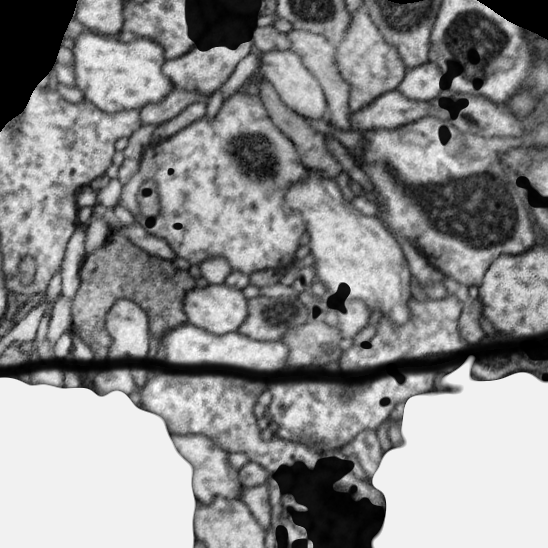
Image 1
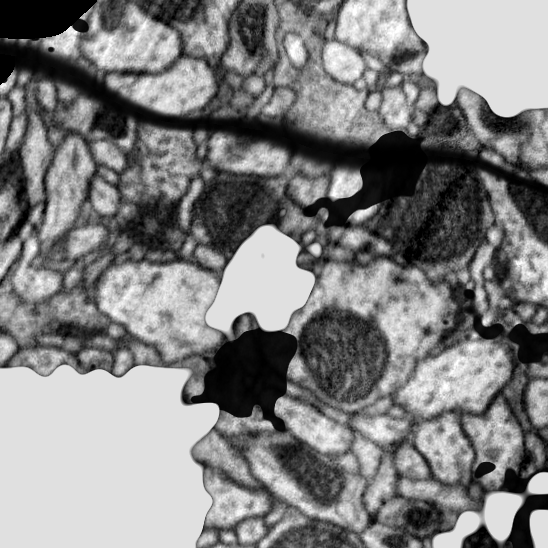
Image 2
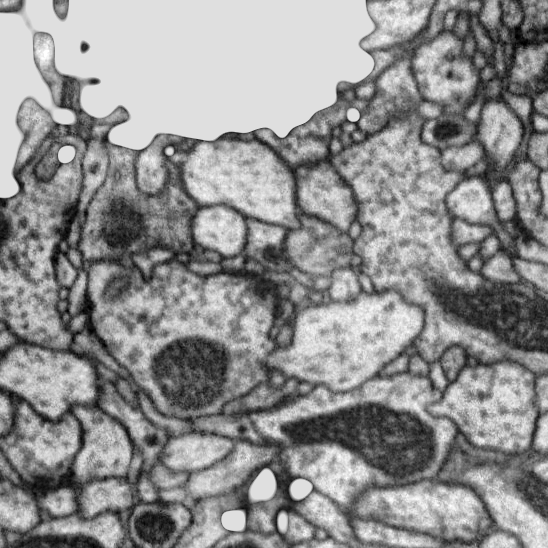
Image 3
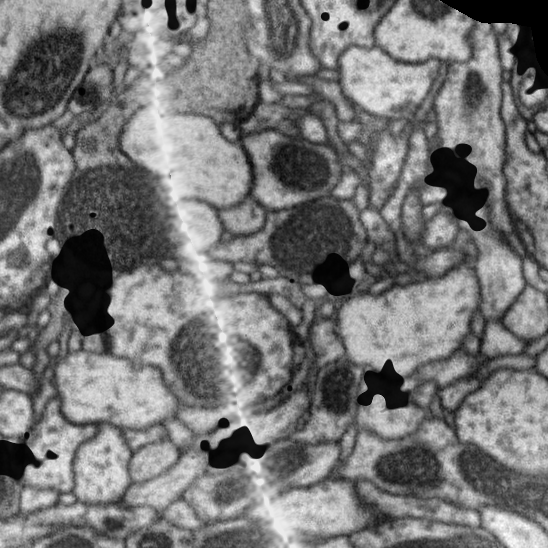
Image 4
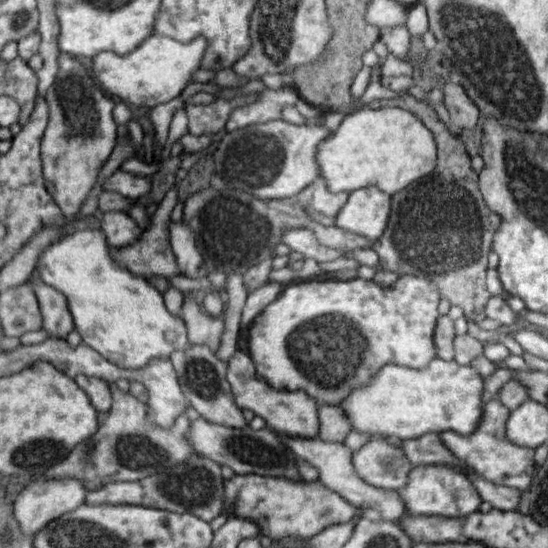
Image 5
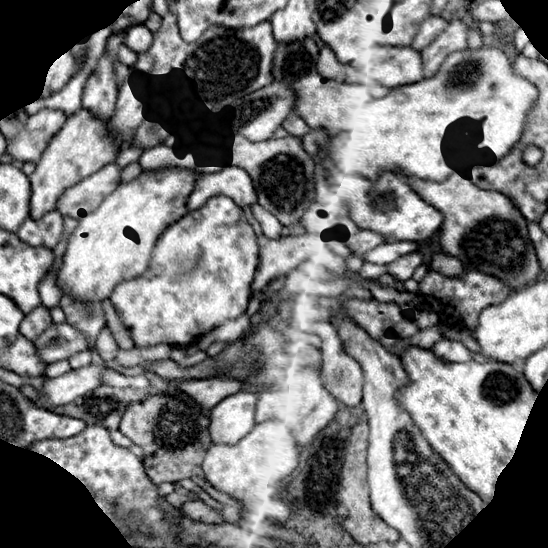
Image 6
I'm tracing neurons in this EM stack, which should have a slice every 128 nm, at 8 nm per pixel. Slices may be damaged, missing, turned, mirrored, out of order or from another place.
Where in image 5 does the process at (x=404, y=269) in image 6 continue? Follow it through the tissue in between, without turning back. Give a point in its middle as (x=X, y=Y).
(x=135, y=187)

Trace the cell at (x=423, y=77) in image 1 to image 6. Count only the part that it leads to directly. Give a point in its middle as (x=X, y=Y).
(x=137, y=38)

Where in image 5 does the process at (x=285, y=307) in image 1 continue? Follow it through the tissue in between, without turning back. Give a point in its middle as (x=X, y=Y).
(x=318, y=198)

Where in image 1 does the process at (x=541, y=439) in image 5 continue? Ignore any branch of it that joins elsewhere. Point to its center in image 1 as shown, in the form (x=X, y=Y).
(x=101, y=11)

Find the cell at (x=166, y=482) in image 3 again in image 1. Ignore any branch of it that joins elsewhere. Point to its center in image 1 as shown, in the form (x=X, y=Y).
(x=264, y=39)

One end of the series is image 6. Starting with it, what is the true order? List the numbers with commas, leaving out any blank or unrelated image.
6, 5, 4, 2, 3, 1

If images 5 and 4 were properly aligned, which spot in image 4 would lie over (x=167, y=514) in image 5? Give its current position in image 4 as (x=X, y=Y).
(x=392, y=525)

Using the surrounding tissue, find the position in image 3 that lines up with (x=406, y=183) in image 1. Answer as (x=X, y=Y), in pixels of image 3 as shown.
(x=329, y=433)

